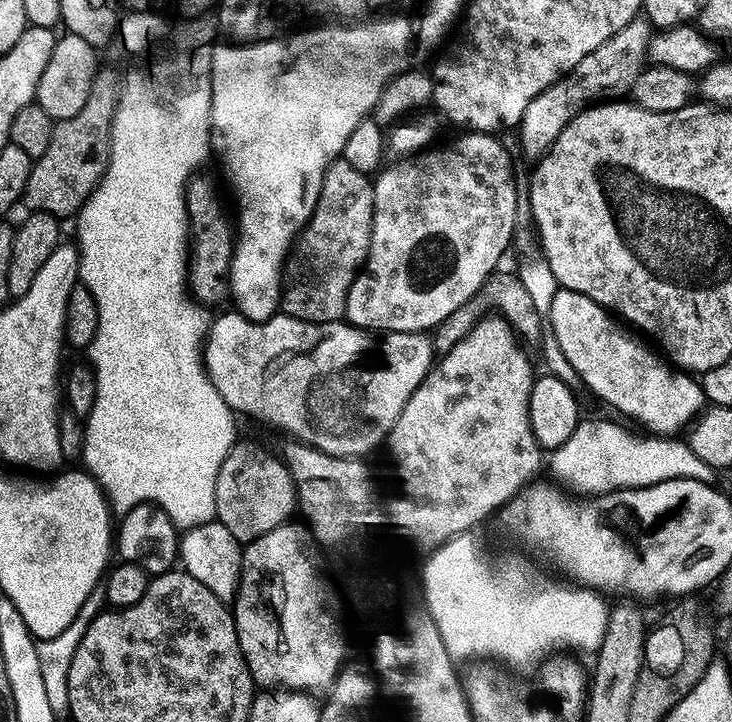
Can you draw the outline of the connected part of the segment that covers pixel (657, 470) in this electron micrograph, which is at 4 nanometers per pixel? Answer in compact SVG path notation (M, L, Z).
M585 417L575 427L574 434L562 446L553 449L550 470L560 470L560 472L568 472L568 474L588 474L588 478L592 480L592 486L596 488L596 495L615 492L619 488L644 488L646 485L656 485L660 481L678 479L694 479L704 483L715 481L715 469L692 454L690 445L686 442L678 438L655 438L652 436L647 438L648 440L644 440L640 436L634 436L614 422Z

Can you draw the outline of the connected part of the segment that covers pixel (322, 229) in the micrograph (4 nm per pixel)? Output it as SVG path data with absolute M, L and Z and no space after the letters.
M342 158L326 170L314 214L285 263L285 284L281 289L281 311L311 324L332 324L345 315L346 298L356 275L368 259L372 215L373 181Z

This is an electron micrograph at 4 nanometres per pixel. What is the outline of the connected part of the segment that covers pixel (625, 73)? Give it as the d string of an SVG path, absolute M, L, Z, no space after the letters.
M637 18L631 20L618 34L614 34L598 50L586 54L578 66L574 66L565 76L561 76L530 106L526 106L526 114L522 114L518 125L520 132L520 148L529 156L532 162L546 155L550 146L562 134L562 130L580 112L584 111L586 105L591 106L601 102L612 102L617 98L624 98L631 93L632 84L638 78L638 74L646 67L648 55L648 42L654 35L654 29L647 19Z

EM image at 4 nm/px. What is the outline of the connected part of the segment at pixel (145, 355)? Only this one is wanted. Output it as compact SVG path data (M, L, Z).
M132 10L120 21L118 29L118 44L124 47L128 55L128 69L119 81L120 94L116 98L116 113L112 119L112 149L108 152L108 168L100 185L92 191L92 197L80 208L75 217L76 237L80 253L79 283L84 284L94 294L94 302L98 302L98 330L94 334L92 344L86 349L87 363L96 375L97 398L93 410L87 416L84 429L84 450L82 464L89 476L95 478L107 496L109 505L116 514L123 514L139 504L156 504L166 514L170 514L177 529L187 530L194 526L202 526L216 519L216 499L214 490L218 482L218 470L222 470L222 462L230 454L233 444L237 443L236 420L237 413L214 390L204 370L202 345L208 335L210 316L205 309L190 295L188 282L188 258L190 255L190 229L188 226L188 207L184 201L184 189L189 179L201 171L200 163L210 156L210 141L212 139L212 45L214 43L214 28L208 24L200 24L199 19L188 18L177 22L164 14L152 10Z

